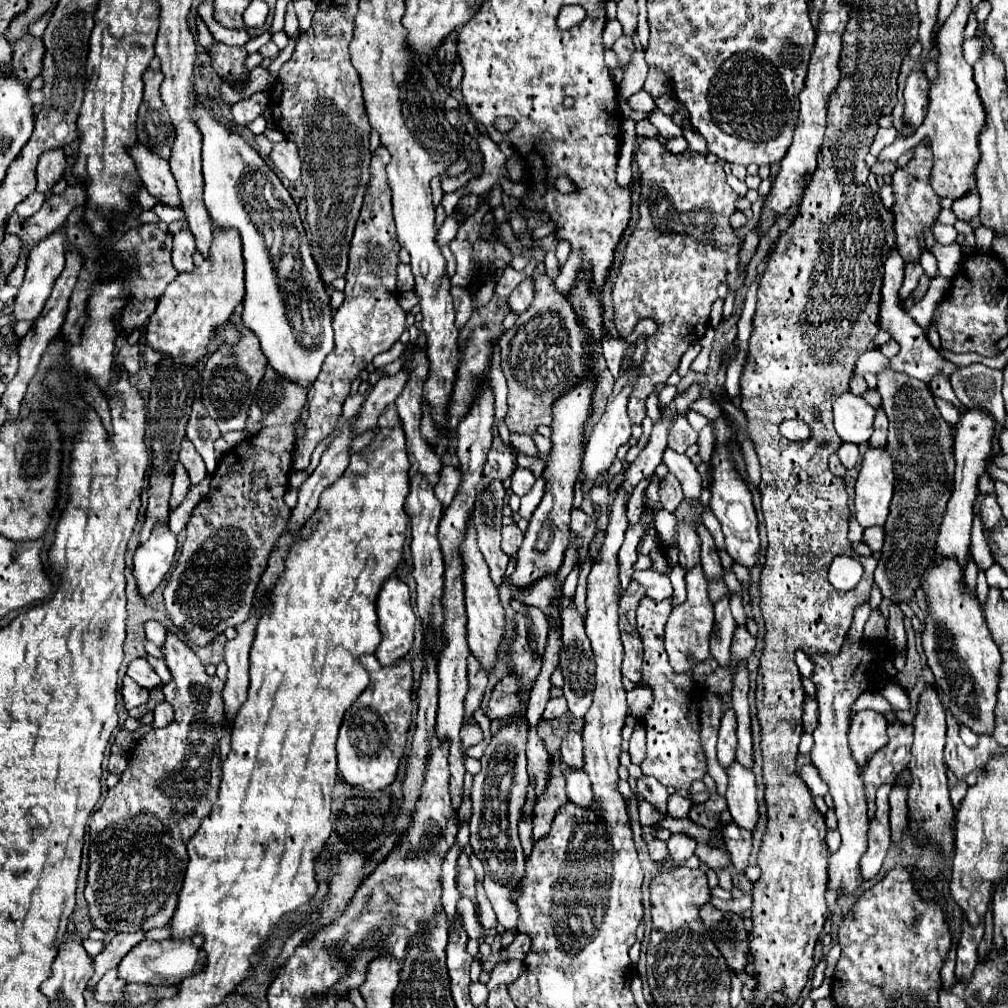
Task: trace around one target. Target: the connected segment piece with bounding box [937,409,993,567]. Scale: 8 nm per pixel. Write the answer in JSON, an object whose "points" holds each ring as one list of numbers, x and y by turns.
{"points":[[969,409,961,415,961,421,955,425,955,483,953,483,953,495,947,503,947,511,943,515,941,531,937,537,937,555,945,557,957,557,959,565,967,565,967,553,969,553,969,541,971,541,971,525,973,525,973,503,977,497,977,481,979,475,985,471,985,457,991,455,991,441,993,441,993,417,987,411]]}

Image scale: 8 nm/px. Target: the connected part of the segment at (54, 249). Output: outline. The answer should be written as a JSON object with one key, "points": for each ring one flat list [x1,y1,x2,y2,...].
{"points":[[59,227,57,231,53,231,47,239,39,241,33,249,31,249,31,255,27,259,27,271,25,271,25,281,23,285,19,287,19,295,15,299,15,319,17,321,35,321,39,317,39,313,43,311,43,305,47,301,47,297,51,295,51,289,53,289,53,283,57,281,59,273,63,271,63,265,65,265,65,241,67,241,67,235,65,235,65,229]]}

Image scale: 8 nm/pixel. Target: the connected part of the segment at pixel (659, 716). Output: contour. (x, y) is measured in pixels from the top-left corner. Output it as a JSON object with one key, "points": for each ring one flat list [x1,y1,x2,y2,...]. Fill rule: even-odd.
{"points":[[645,595,637,607,637,631,641,635,645,651,641,685,649,687,653,693,653,705,643,715,643,725,647,731,647,755,639,767,643,775,655,777,665,787,689,789,695,779,703,779,707,773,707,759,699,743,699,701,703,693,693,681,693,671,677,673,667,659,663,647,663,627,671,611,671,597,653,601]]}

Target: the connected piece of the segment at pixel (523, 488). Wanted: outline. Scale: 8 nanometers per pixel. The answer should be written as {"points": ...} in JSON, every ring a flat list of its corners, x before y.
{"points":[[522,467,516,468,511,479,511,489,513,493,518,495,519,497,522,497,526,493,528,493,536,481,533,473,529,471,529,469]]}

